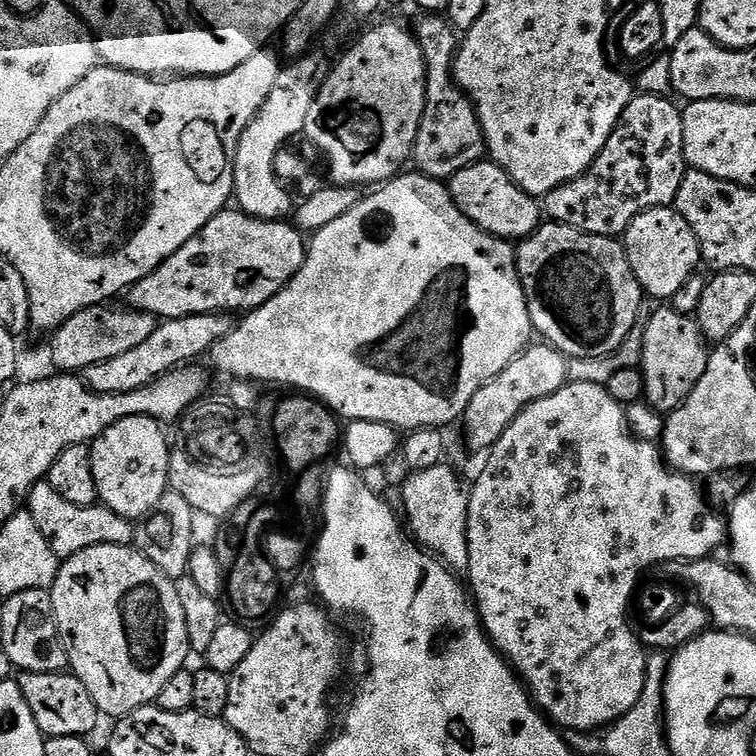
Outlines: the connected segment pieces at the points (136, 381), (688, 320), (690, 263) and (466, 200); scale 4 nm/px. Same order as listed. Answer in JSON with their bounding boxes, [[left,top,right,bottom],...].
[[82,314,234,394],[639,306,710,414],[622,206,702,302],[446,159,542,242]]

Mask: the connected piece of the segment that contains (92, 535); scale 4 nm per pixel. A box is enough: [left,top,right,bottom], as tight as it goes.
[26,482,137,558]

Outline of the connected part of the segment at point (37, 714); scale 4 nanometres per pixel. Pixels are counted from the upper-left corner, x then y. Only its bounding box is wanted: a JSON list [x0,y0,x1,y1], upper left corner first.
[18,671,102,737]

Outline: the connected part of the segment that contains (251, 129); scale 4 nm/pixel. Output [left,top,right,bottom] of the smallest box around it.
[234,51,330,220]

